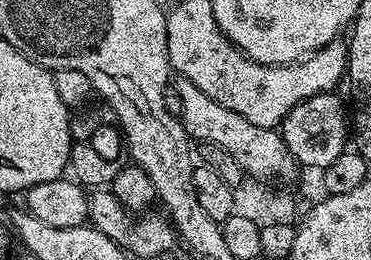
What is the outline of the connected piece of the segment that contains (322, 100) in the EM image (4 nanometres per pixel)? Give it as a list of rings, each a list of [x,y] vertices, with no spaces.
[[[321,92],[292,108],[282,120],[280,131],[295,160],[301,167],[321,170],[347,149],[350,136],[348,108],[336,92]]]

